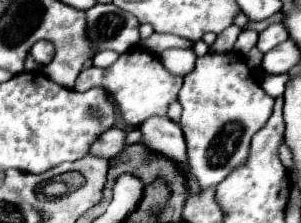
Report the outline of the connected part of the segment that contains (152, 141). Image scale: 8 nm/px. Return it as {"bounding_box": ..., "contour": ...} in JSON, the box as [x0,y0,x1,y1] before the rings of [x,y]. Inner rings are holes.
{"bounding_box":[142,117,200,193],"contour":[[[148,117],[142,125],[142,133],[144,133],[144,139],[142,143],[176,161],[180,165],[180,169],[188,175],[188,187],[190,187],[190,193],[198,193],[200,191],[200,185],[196,185],[196,179],[190,175],[188,171],[188,157],[186,157],[186,143],[184,143],[184,135],[182,135],[182,129],[178,123],[174,123],[172,119],[168,117]]]}

